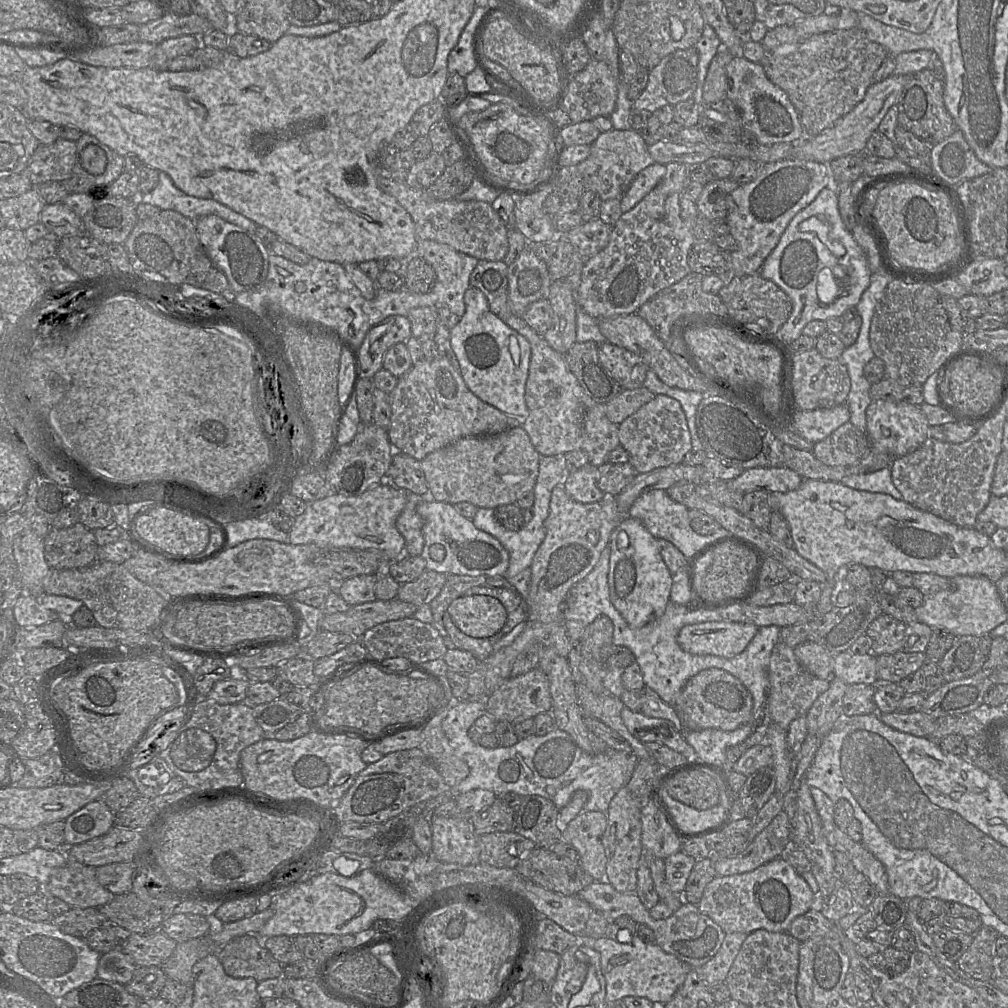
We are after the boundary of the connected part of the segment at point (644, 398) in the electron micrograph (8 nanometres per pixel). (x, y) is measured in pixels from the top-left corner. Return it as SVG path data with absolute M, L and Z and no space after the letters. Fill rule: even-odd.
M644 386L623 389L616 397L605 403L606 417L610 422L620 424L654 397L655 394Z

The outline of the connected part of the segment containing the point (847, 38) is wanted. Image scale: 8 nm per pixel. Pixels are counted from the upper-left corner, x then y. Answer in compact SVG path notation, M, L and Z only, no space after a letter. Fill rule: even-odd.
M859 28L814 34L787 56L766 52L760 61L767 78L784 90L795 107L806 137L834 125L864 98L873 77L889 56Z

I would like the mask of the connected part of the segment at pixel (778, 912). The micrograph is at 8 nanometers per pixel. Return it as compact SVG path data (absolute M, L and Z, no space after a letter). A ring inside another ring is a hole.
M780 857L753 871L729 876L716 876L709 882L696 905L725 933L750 934L764 929L787 932L792 921L815 905L815 895L794 868Z

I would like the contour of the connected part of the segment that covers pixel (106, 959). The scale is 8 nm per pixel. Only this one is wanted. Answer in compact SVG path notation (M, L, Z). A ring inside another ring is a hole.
M121 949L101 954L97 964L97 978L126 985L133 978L137 967Z

